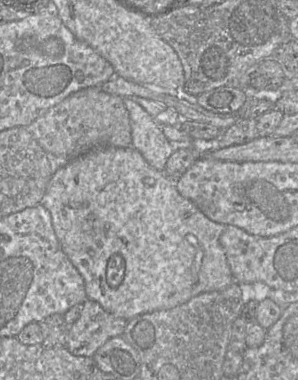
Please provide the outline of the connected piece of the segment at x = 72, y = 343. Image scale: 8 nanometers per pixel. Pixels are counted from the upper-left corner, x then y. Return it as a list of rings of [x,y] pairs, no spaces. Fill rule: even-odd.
[[[87,298],[79,318],[69,327],[66,348],[73,355],[93,357],[109,339],[121,336],[127,323]]]

